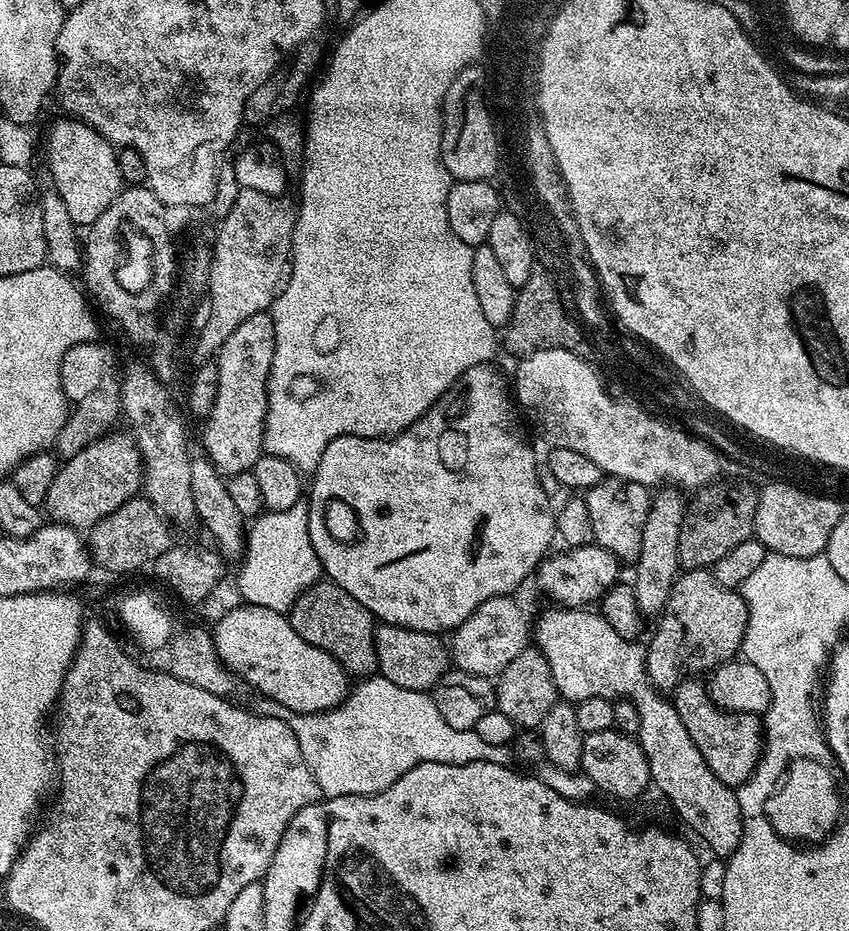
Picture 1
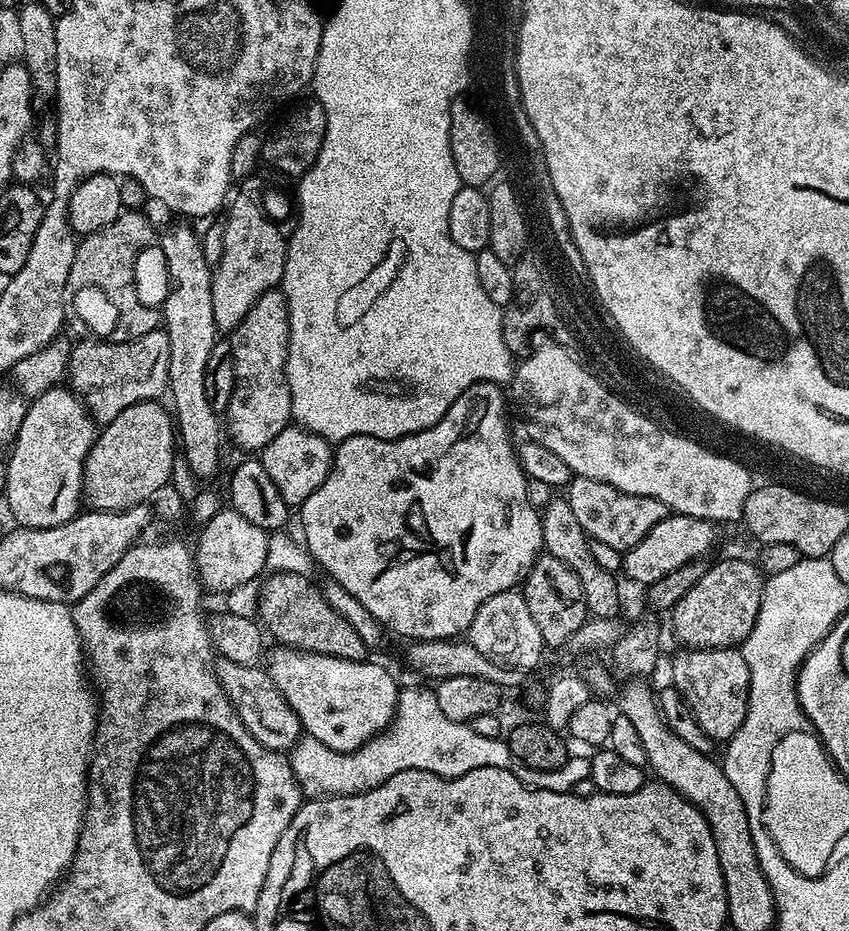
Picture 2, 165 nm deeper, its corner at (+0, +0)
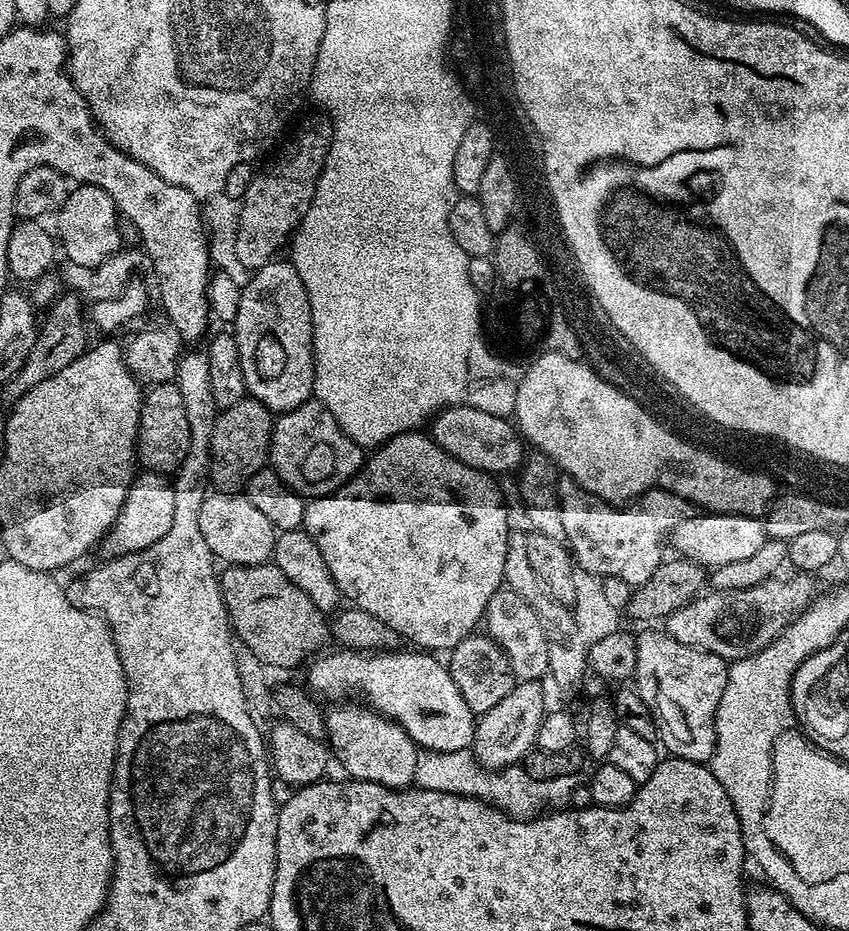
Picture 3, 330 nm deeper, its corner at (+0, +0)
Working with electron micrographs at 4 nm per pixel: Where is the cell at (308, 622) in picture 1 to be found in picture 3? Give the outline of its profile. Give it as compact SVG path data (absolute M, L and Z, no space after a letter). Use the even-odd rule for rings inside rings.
M276 563L234 564L225 567L219 573L218 579L233 633L246 642L265 665L272 668L296 668L300 663L303 665L311 661L329 647L329 617L320 612L318 606L314 606L314 602L310 602L310 598L306 598L306 594L302 594L302 590L298 590L298 586L290 582L290 578L286 578L286 574L282 574L282 570L278 570Z

